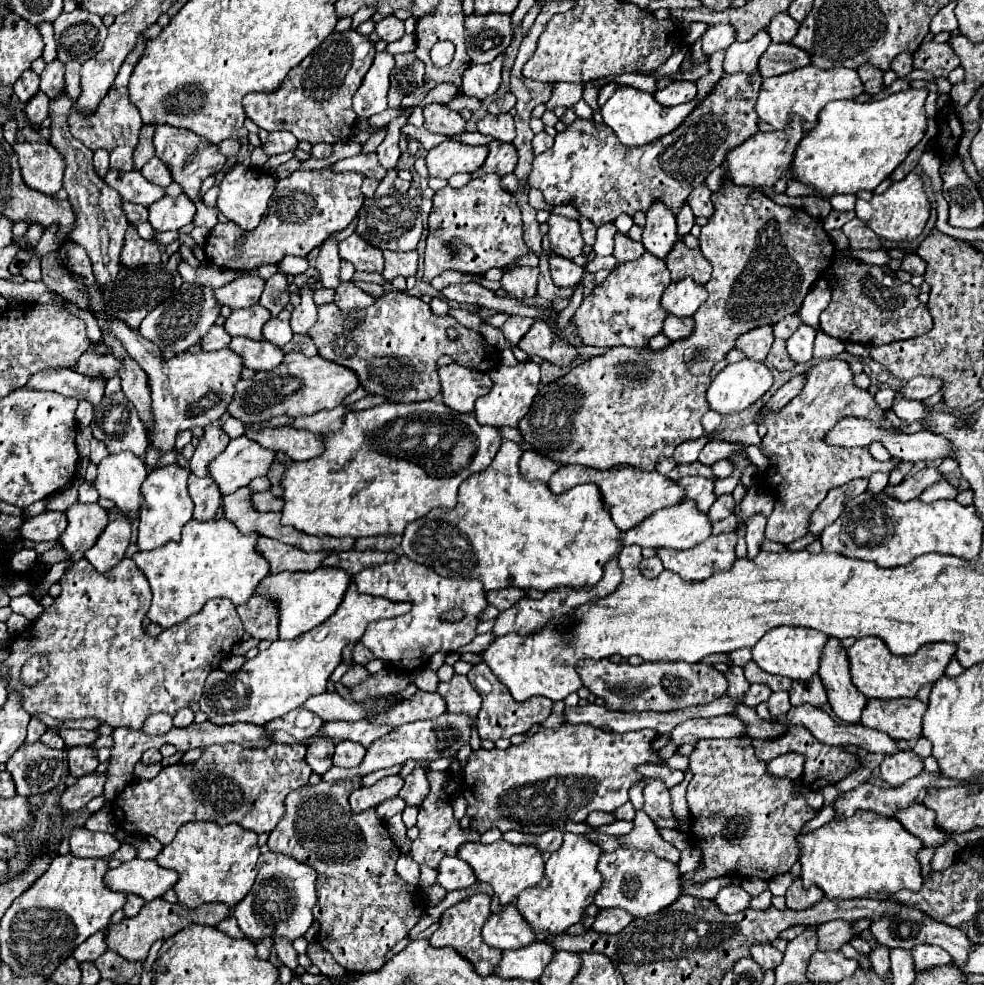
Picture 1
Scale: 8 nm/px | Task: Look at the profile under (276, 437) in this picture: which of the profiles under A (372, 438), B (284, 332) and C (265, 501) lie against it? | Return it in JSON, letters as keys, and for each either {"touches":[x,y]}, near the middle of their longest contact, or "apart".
{"A":{"touches":[313,457]},"B":"apart","C":"apart"}

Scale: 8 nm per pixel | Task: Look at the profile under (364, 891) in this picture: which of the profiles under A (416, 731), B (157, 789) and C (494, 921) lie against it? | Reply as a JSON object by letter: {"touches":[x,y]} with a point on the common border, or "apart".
{"A":{"touches":[341,780]},"B":{"touches":[284,806]},"C":"apart"}

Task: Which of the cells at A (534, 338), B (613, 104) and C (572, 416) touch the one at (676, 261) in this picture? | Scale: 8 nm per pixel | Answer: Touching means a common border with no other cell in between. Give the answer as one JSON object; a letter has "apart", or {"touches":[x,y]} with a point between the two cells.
{"A":"apart","B":"apart","C":{"touches":[708,262]}}

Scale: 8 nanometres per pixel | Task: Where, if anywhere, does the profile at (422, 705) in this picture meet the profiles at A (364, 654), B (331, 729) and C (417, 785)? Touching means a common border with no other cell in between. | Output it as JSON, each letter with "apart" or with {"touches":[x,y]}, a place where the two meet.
{"A":"apart","B":{"touches":[379,724]},"C":"apart"}

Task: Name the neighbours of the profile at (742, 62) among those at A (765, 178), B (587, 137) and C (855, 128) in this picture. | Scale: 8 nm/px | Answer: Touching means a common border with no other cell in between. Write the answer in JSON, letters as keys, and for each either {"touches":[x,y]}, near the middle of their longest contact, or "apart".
{"A":"apart","B":{"touches":[742,72]},"C":"apart"}

